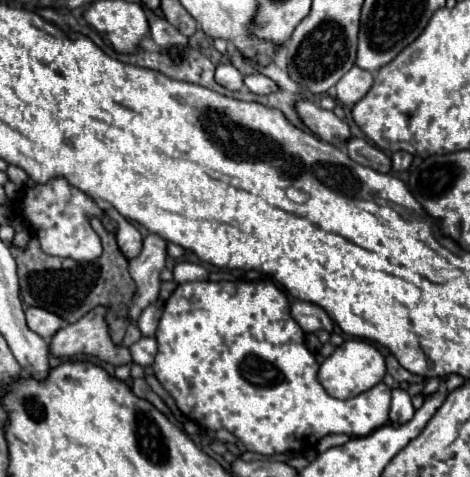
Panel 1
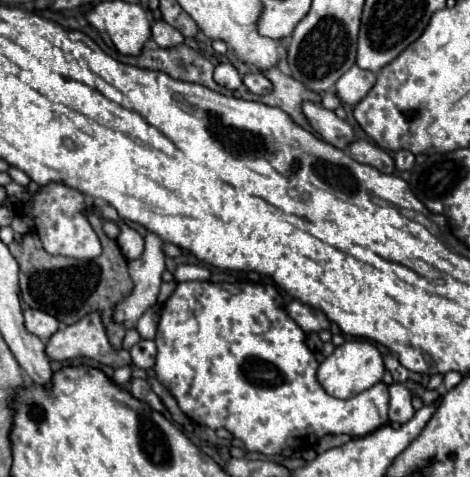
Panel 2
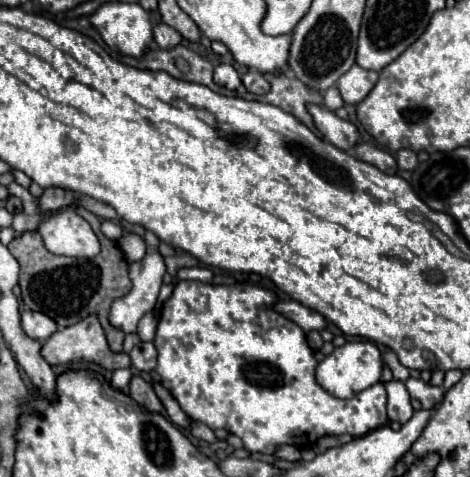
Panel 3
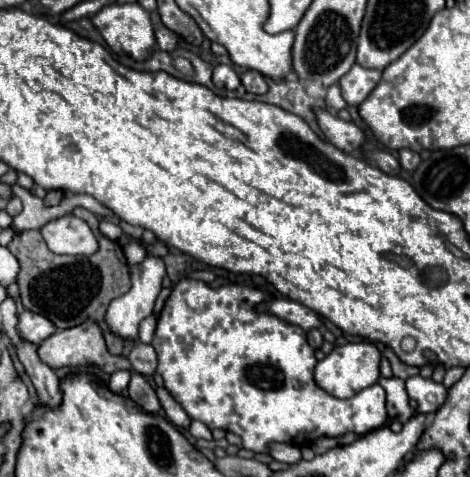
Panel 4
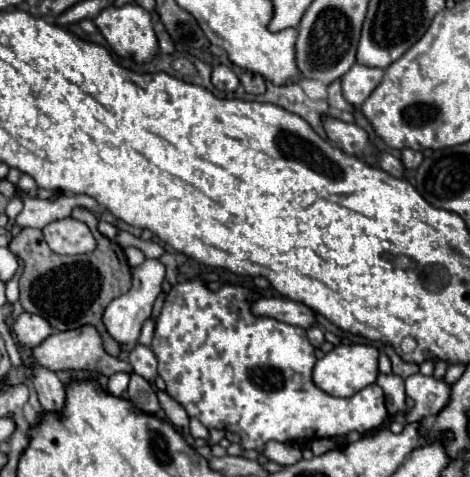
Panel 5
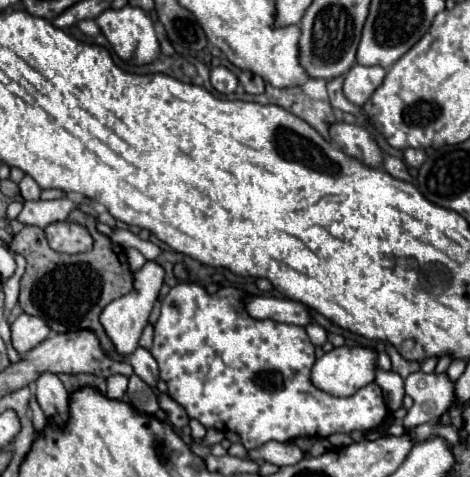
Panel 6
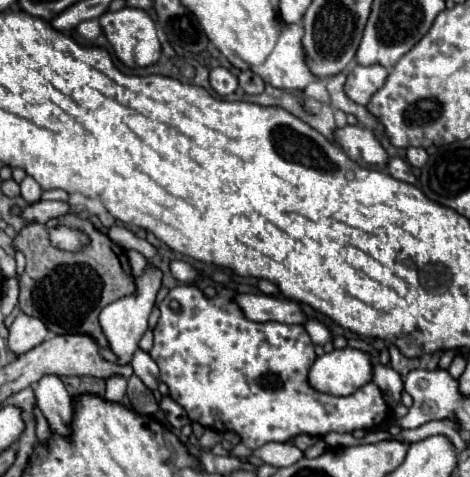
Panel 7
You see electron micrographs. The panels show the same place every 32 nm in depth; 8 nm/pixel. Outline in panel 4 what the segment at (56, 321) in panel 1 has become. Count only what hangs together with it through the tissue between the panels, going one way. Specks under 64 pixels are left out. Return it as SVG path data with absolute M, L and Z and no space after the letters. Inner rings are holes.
M24 310L18 316L16 330L22 336L22 340L26 340L30 344L40 344L42 340L46 340L48 336L52 336L56 332L56 328L50 320L44 320L44 316L28 312L28 310Z

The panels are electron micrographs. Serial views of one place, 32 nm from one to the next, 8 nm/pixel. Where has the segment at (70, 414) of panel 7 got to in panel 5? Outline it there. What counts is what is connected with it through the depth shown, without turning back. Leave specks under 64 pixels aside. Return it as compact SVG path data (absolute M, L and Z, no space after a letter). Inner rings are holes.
M34 368L32 382L36 388L38 400L42 404L42 410L50 414L60 414L66 404L66 388L58 380L58 376L44 368Z

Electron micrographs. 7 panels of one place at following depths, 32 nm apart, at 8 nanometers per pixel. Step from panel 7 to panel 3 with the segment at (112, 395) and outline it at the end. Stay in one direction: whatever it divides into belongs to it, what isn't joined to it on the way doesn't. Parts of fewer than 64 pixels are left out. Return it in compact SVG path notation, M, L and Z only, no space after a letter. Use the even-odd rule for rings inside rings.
M122 368L122 370L116 370L116 372L112 374L112 380L110 380L110 386L112 386L112 388L116 388L116 390L124 390L124 388L128 386L130 378L132 378L132 370L128 370L128 368Z

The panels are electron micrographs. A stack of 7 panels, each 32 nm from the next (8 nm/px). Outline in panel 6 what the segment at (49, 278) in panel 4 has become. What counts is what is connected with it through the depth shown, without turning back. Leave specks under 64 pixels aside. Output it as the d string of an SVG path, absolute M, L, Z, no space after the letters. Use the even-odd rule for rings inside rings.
M72 210L66 218L66 222L82 224L90 236L94 238L94 246L82 254L62 254L48 246L46 234L38 226L24 226L12 240L10 248L26 258L26 272L20 280L20 308L30 314L42 318L50 330L54 332L78 332L78 330L92 330L100 346L106 352L114 352L112 342L108 340L102 324L100 324L100 312L116 298L128 294L134 288L134 276L128 258L122 246L112 244L112 240L96 230L96 220L90 214L84 214L80 210ZM88 288L90 288L90 302L88 302Z

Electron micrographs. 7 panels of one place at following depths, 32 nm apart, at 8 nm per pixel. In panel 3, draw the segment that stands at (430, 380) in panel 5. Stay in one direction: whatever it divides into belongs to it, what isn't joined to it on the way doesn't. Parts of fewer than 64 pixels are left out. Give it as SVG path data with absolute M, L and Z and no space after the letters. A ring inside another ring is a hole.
M408 378L406 388L410 396L422 404L422 410L434 410L444 400L444 390L440 386L424 382L422 378Z

